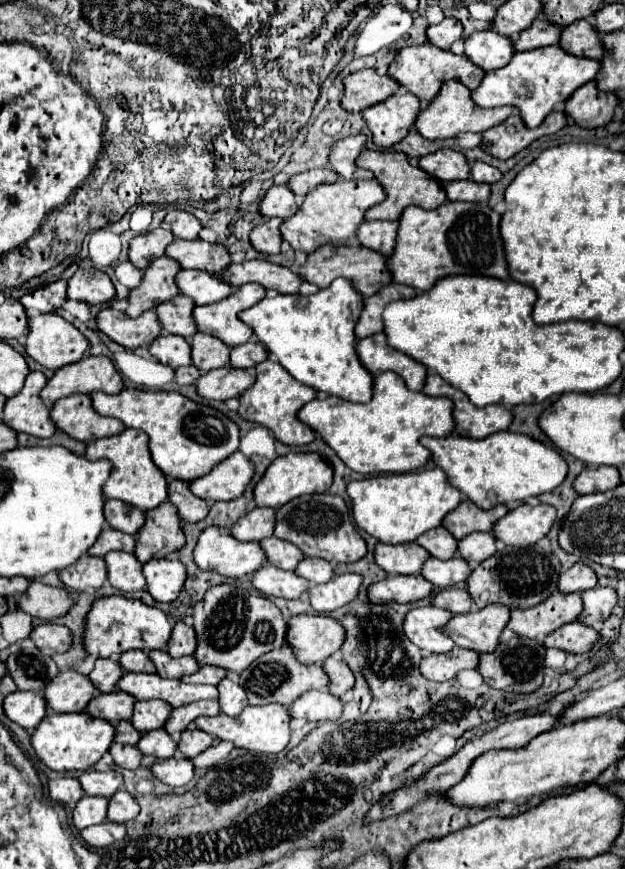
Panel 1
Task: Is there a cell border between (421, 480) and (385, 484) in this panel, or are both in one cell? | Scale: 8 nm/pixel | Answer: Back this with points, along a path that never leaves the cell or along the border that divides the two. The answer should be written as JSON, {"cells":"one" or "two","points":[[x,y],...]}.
{"cells":"one","points":[[392,482]]}

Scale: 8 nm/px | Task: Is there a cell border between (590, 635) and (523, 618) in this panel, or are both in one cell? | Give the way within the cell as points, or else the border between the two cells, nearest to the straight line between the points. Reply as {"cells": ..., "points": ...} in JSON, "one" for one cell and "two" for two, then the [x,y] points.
{"cells":"two","points":[[543,642],[556,629],[577,621]]}

